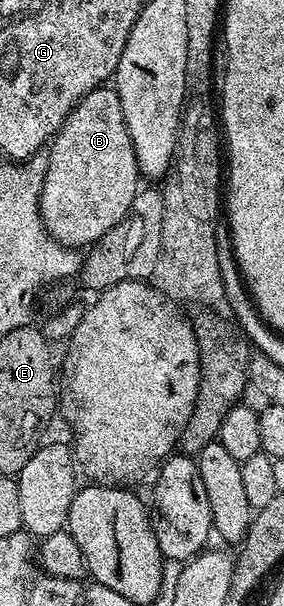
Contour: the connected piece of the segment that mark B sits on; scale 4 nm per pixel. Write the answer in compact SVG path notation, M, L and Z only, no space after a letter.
M105 84L91 90L72 109L70 116L52 139L46 157L48 167L40 193L40 215L44 221L44 229L51 238L58 240L63 246L88 248L99 238L106 236L106 232L110 232L114 224L118 224L130 213L132 202L142 186L142 175L130 132L122 116L122 104L111 85Z

